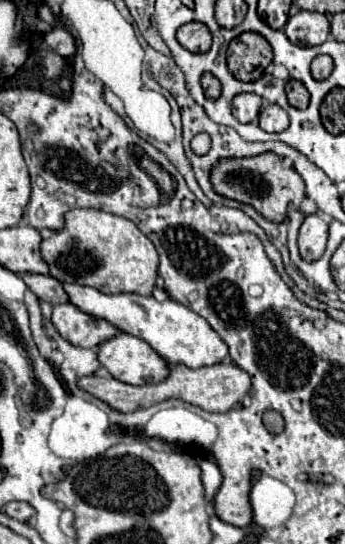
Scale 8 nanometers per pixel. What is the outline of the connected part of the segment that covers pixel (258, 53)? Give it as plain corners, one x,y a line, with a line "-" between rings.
241,33
227,49
227,69
235,79
247,83
259,79
271,59
271,45
259,33

